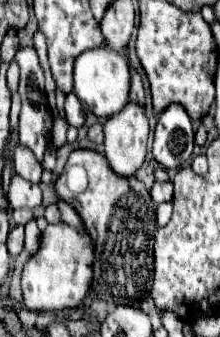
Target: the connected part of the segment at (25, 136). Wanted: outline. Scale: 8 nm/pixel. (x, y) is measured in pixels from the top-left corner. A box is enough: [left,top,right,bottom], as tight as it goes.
[16,48,50,162]

